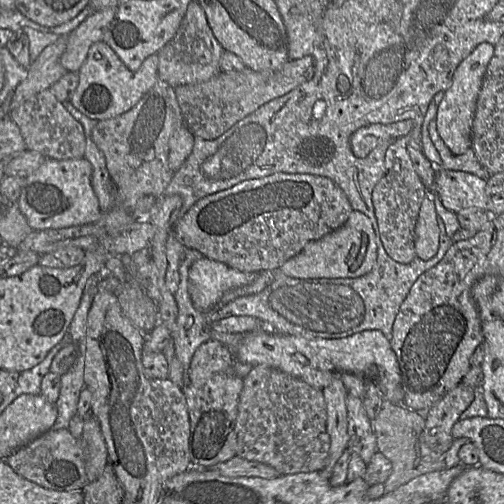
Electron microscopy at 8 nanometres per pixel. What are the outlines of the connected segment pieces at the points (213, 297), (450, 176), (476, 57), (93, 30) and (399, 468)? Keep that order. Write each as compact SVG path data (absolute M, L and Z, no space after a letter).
M201 257L187 268L187 289L195 309L204 312L216 305L227 291L248 285L259 275L259 272L240 272Z
M437 169L433 190L443 206L455 213L475 207L487 211L490 195L486 179L477 175L450 169Z
M487 42L478 44L473 51L458 64L452 76L450 89L445 92L442 101L436 105L437 131L445 145L454 154L462 154L471 148L471 125L476 101L487 65L493 56L493 52L494 45Z
M106 8L91 13L67 36L67 45L60 62L67 71L78 72L85 62L90 47L103 41L107 28L115 17L117 8Z
M384 402L378 415L372 419L372 426L377 450L392 464L391 473L383 483L386 493L396 490L419 475L446 468L444 454L433 451L423 441L424 413L405 407L404 404Z

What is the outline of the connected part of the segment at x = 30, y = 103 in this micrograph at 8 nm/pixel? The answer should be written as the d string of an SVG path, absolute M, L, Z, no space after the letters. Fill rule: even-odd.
M49 89L23 101L10 111L9 118L19 127L26 149L39 152L46 158L55 160L84 157L86 138L82 125Z

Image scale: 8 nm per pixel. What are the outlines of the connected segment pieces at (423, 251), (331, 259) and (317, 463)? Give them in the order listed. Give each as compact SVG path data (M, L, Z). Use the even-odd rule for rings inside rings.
M427 194L421 202L419 214L414 227L414 246L416 257L428 260L439 247L440 229L438 215L432 195Z
M352 211L347 221L323 238L308 243L298 254L283 263L278 270L298 279L357 278L373 268L377 258L377 245L369 217Z
M264 365L252 366L242 380L235 423L236 456L267 464L280 475L321 471L330 447L322 390Z

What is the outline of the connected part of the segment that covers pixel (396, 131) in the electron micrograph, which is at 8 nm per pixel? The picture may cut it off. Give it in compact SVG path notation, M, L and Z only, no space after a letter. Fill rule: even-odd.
M410 120L392 124L372 124L356 130L350 137L353 154L358 158L365 158L380 143L393 142L407 135L413 127Z

